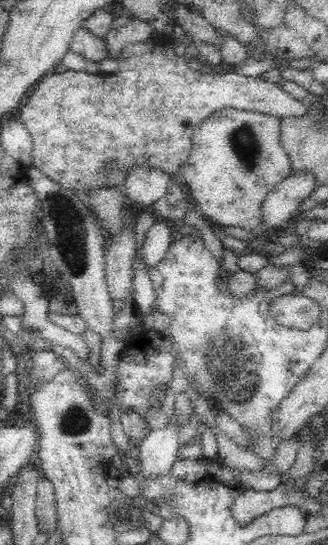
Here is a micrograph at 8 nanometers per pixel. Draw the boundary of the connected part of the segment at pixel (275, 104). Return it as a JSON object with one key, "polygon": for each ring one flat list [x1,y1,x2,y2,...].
{"polygon":[[163,39,160,43,153,42,137,42,128,44,117,58,119,62,119,71,115,73,97,73,89,74,69,69,57,69,49,72,38,83,33,92,28,96,27,104,21,108,19,121,25,124,29,134,32,136,32,166,38,168,47,178,58,182,63,188,73,190,75,193,85,197,86,192,91,188,99,188,99,186,121,186,127,178,129,168,133,168,135,164,138,166,146,166,147,168,158,168,161,172,168,174,170,178,179,174,179,168,189,160,191,154,191,136,196,127,205,121,212,113,225,108,236,108,242,111,252,111,260,114,270,115,273,117,289,117,289,116,305,116,307,114,308,103,295,99,291,94,287,93,279,85,266,81,260,77,247,77,238,73,200,73,193,71,187,66,185,58,175,55,173,51,174,44,170,39]]}

